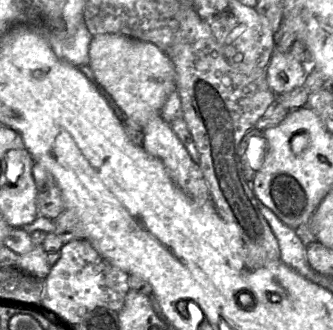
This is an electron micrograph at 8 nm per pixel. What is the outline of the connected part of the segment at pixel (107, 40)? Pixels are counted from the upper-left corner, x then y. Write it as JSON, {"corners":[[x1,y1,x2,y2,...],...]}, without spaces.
{"corners":[[122,34,94,36,89,46,88,66,97,85,113,98,129,120,141,128,144,128,154,117,161,115,161,109,168,96,176,89,175,68,167,54,150,42,133,39]]}

